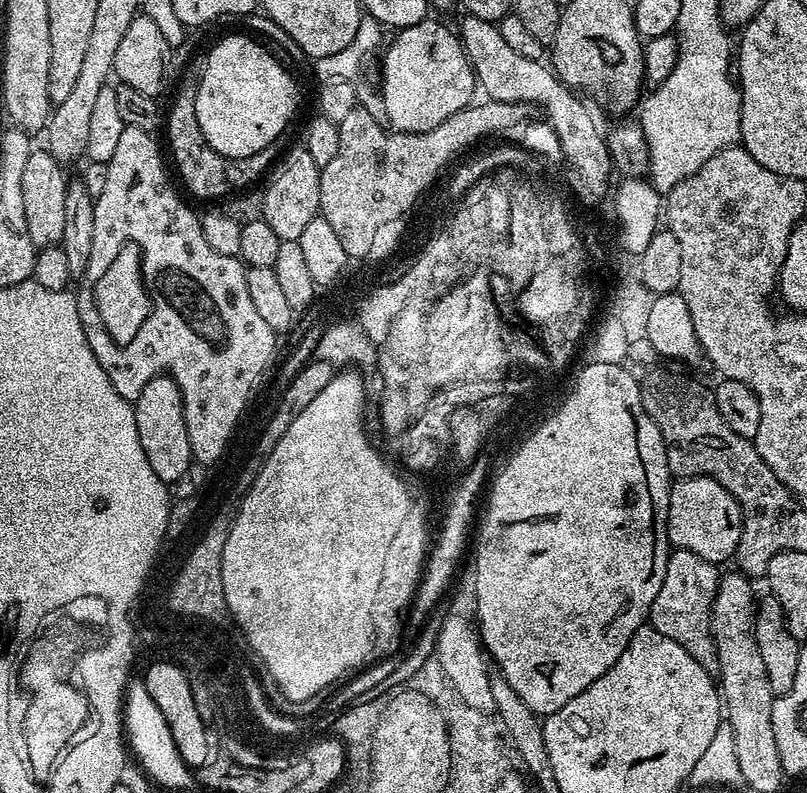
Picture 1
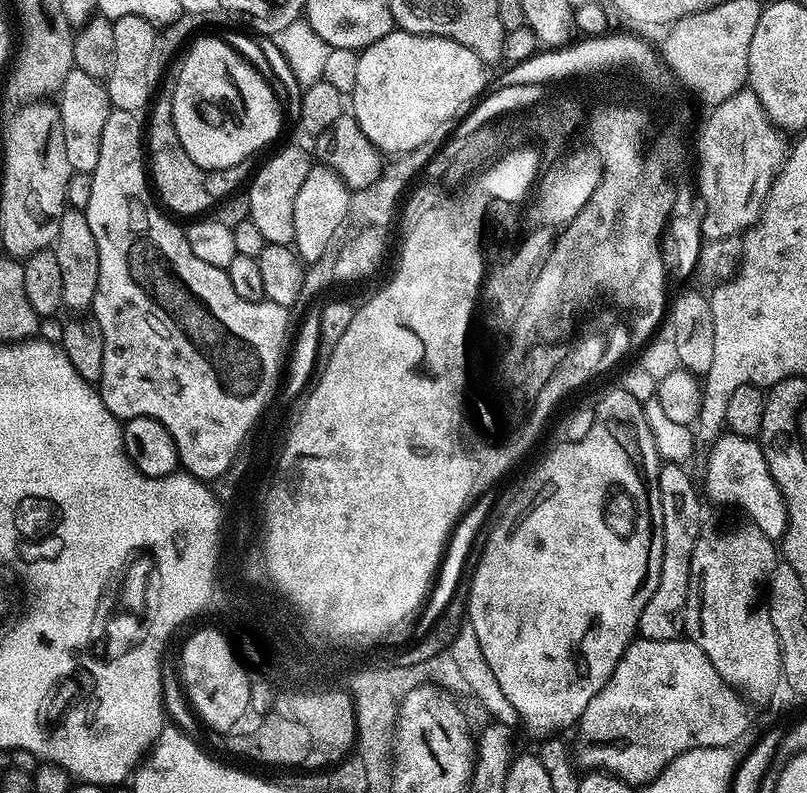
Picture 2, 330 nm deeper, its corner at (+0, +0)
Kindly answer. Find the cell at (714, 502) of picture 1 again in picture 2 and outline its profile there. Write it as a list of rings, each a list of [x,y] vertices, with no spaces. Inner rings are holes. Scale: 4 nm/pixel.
[[[721,434],[712,441],[707,449],[708,461],[704,464],[704,484],[702,480],[702,492],[716,504],[733,504],[745,512],[747,519],[762,530],[773,542],[779,541],[784,534],[784,527],[788,523],[788,515],[784,510],[784,496],[778,490],[770,470],[766,466],[766,458],[762,454],[759,443],[755,439],[748,439],[733,434]]]

